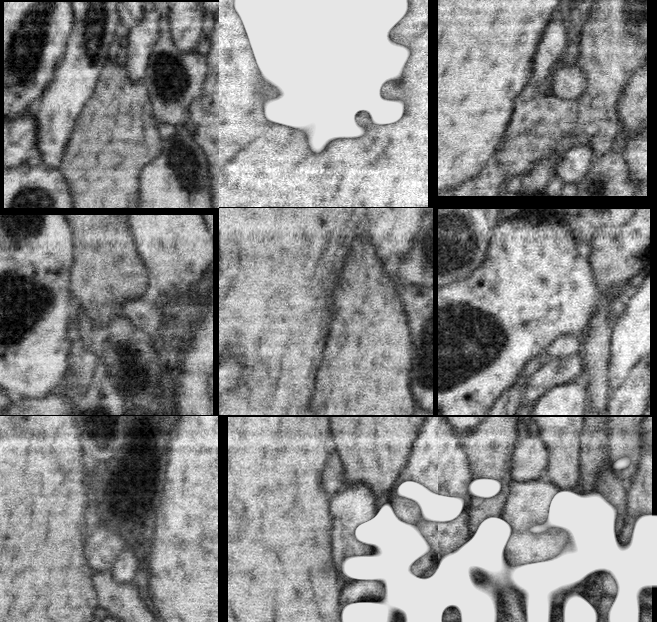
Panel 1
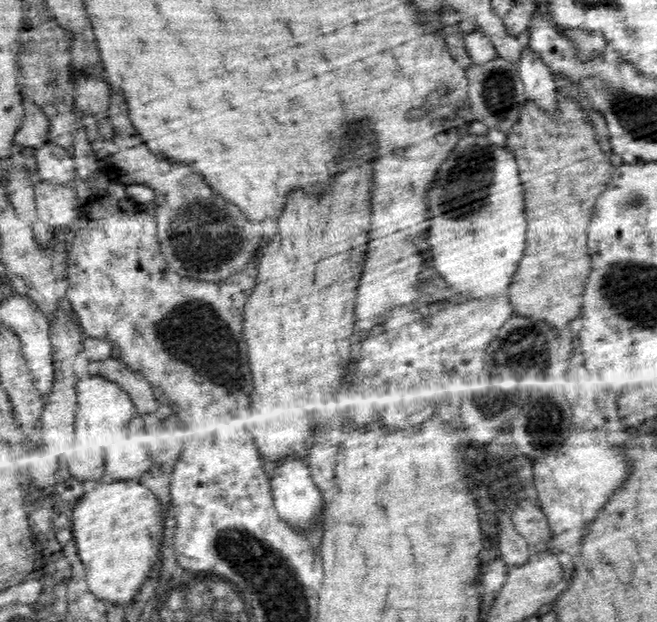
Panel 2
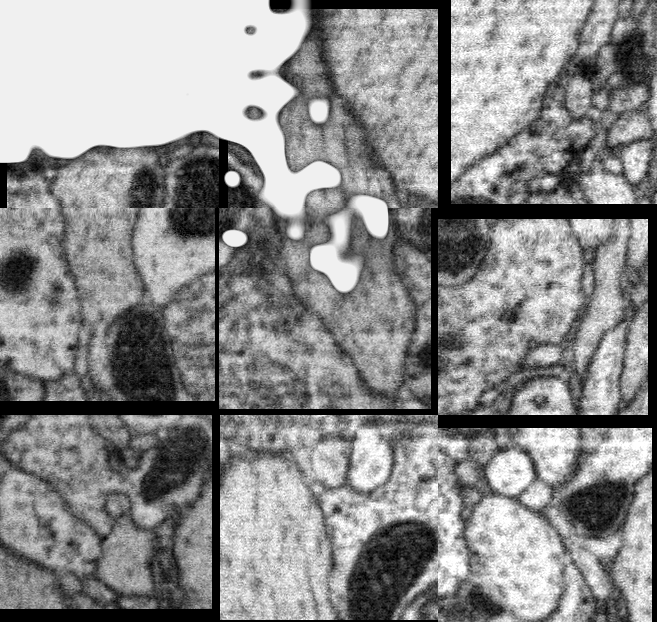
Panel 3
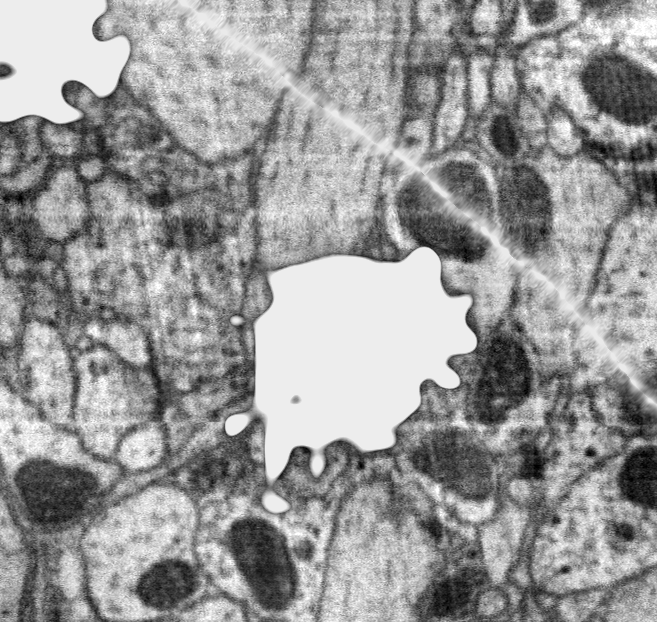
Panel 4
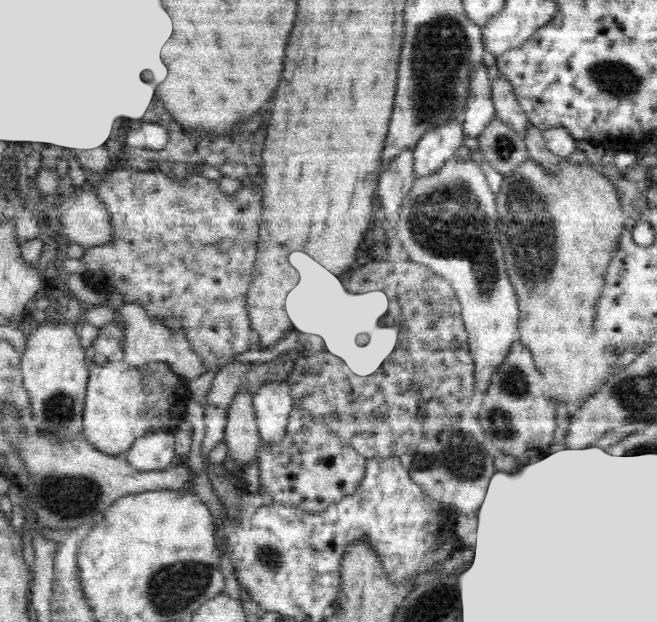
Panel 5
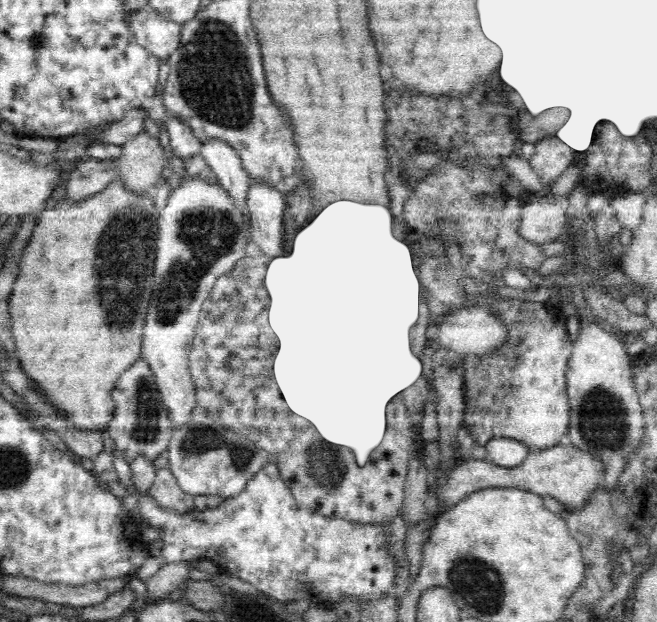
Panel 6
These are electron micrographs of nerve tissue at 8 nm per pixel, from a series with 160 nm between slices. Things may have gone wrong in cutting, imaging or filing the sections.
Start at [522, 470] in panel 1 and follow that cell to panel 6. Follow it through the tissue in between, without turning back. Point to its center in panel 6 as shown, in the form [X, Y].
[503, 452]

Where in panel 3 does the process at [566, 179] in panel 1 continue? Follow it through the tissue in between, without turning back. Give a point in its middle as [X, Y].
[635, 158]

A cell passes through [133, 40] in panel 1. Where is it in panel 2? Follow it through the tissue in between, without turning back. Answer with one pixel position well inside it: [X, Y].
[536, 77]

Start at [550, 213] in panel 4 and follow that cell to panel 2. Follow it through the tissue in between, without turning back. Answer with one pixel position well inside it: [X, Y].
[562, 169]

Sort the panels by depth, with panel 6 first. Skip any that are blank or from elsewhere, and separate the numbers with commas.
6, 5, 4, 3, 2, 1

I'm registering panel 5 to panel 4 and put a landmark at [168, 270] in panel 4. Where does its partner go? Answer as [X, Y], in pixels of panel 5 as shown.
[172, 274]

